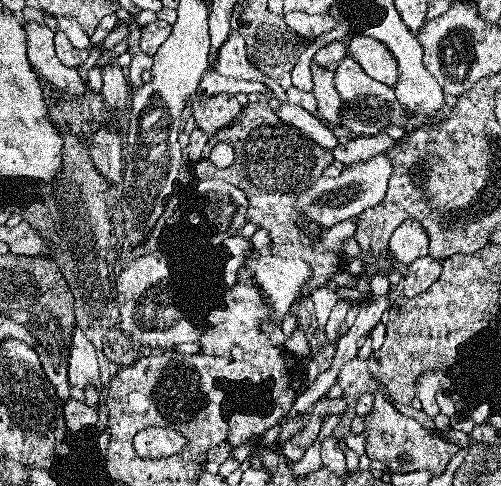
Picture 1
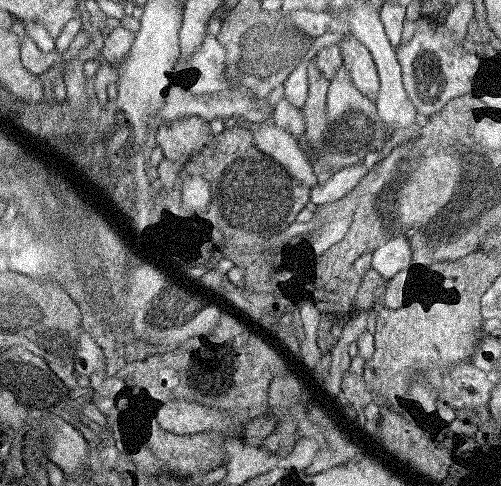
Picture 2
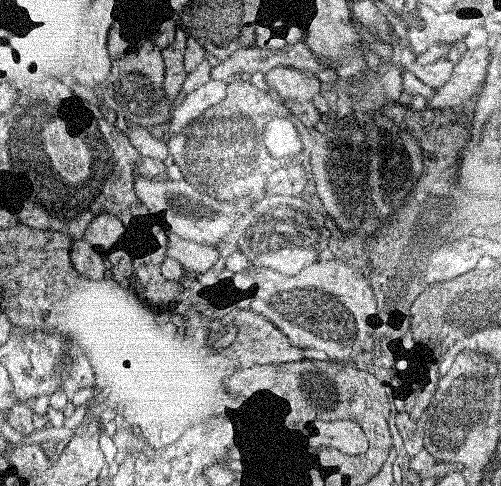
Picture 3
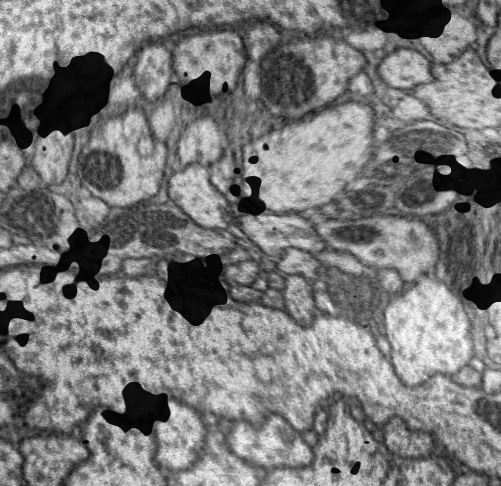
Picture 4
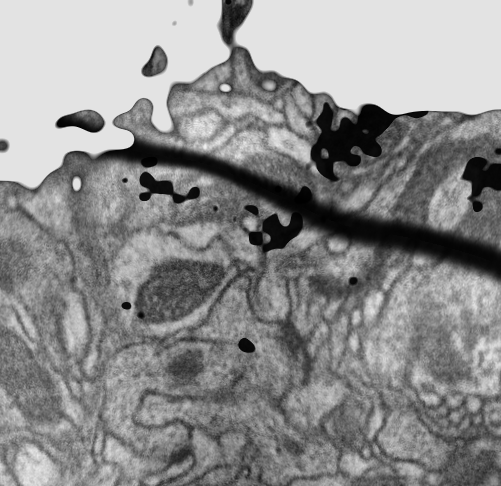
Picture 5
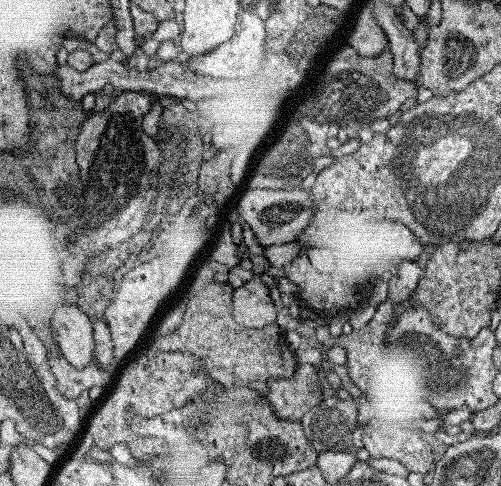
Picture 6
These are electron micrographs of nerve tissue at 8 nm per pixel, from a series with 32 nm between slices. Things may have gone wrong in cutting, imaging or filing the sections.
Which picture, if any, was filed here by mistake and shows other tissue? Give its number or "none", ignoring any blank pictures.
4

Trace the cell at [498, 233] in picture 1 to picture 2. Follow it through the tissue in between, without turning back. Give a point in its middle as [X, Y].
[497, 241]

